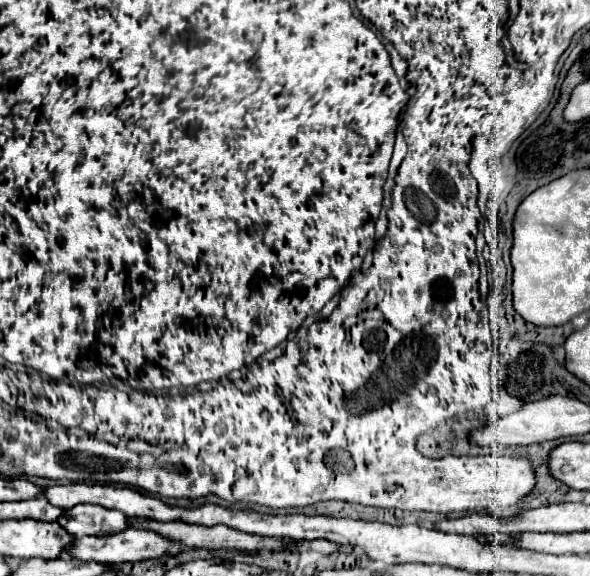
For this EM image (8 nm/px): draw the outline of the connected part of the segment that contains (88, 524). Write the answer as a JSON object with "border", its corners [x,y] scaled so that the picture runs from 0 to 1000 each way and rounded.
{"border":[[[129,875],[105,889],[95,903],[119,931],[193,927],[217,917],[214,896],[200,885],[183,885],[163,875]]]}

